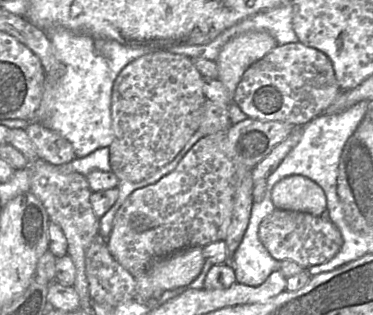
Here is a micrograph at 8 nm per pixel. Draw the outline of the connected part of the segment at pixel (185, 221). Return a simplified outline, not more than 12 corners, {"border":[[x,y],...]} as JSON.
{"border":[[247,118],[134,191],[107,247],[135,278],[224,241],[238,165],[296,128]]}

